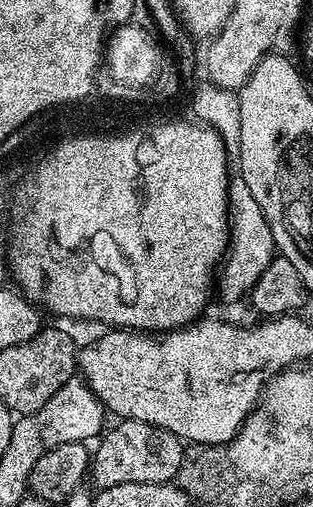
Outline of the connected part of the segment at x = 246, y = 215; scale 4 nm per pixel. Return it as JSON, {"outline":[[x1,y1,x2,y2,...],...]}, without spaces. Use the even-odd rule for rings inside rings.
{"outline":[[235,176,230,179,227,188,227,204,229,207,229,245,217,274,217,294,227,302,239,302,250,295,251,290,261,280,265,268,277,256,273,232,269,228,269,220,265,220,265,212,261,212,261,204,253,200,253,192,249,192,249,184]]}

